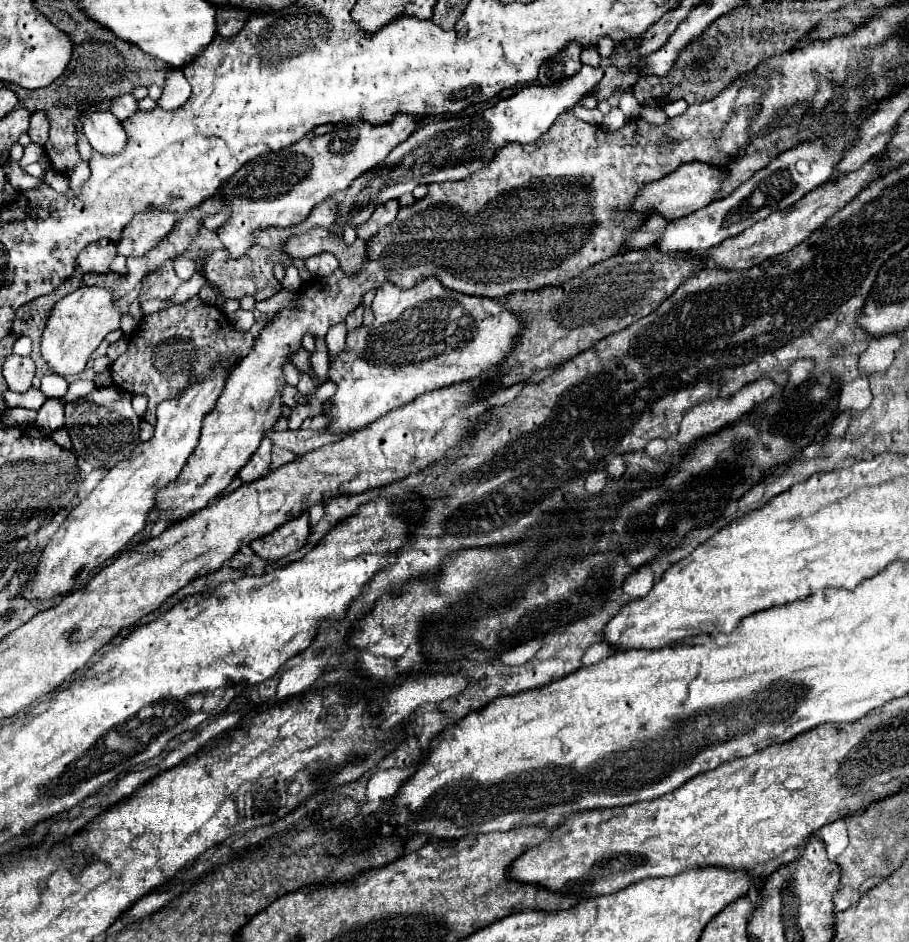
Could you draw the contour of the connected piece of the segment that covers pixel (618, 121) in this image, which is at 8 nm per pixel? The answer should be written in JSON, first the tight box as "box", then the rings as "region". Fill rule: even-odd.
{"box":[601,107,625,131],"region":[[[611,107],[611,111],[605,115],[605,119],[603,119],[601,125],[603,125],[607,131],[615,131],[615,129],[619,129],[623,123],[625,123],[623,111],[621,111],[619,107]]]}

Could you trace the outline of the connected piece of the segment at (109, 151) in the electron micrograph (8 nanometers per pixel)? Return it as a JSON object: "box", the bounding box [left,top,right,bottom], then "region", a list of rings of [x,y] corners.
{"box":[83,111,127,155],"region":[[[97,111],[85,117],[83,133],[101,155],[117,155],[125,149],[127,135],[121,121],[111,111]]]}

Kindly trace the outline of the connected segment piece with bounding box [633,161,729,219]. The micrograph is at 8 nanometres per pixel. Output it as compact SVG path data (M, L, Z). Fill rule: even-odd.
M699 161L683 163L681 167L677 167L673 173L665 175L663 179L645 185L641 197L637 197L637 201L633 203L633 209L637 213L645 213L647 209L657 211L657 213L661 213L661 215L665 215L669 219L689 215L689 213L709 205L711 201L715 201L715 195L719 193L721 185L723 185L723 181L727 177L729 177L729 171L721 169L721 167L711 167L711 165L699 163Z

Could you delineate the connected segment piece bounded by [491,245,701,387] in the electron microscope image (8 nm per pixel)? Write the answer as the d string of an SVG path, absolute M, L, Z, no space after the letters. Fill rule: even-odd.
M651 245L647 249L627 249L625 253L613 255L557 287L541 287L537 291L505 297L503 305L523 317L525 329L521 331L521 339L513 353L505 359L491 383L497 383L497 387L521 383L531 373L565 363L593 347L605 335L629 327L637 319L655 311L687 277L691 277L697 265L701 265L697 253L689 251L689 255L685 255L685 251L675 251L669 255L661 253L657 245Z

